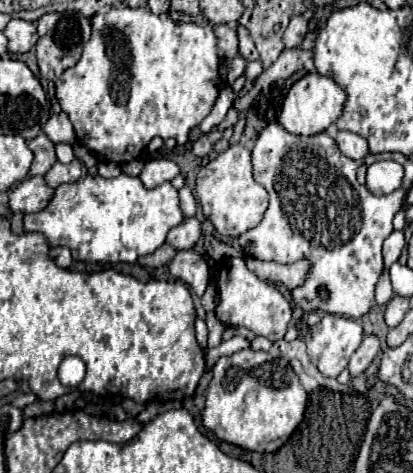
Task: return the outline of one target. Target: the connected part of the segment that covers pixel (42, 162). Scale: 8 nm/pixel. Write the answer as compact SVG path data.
M40 132L34 140L28 142L32 154L34 154L34 162L30 166L28 178L32 176L44 176L44 172L48 172L48 168L54 166L56 162L56 154L54 154L54 142L50 142L50 138Z

